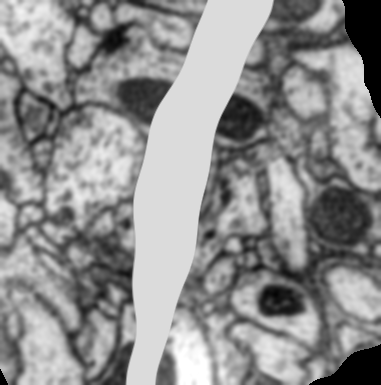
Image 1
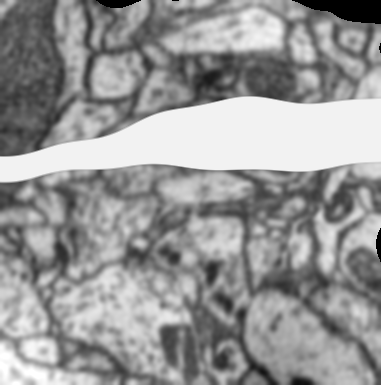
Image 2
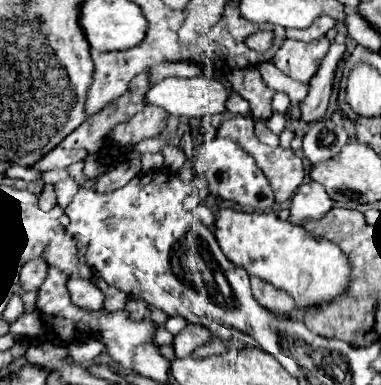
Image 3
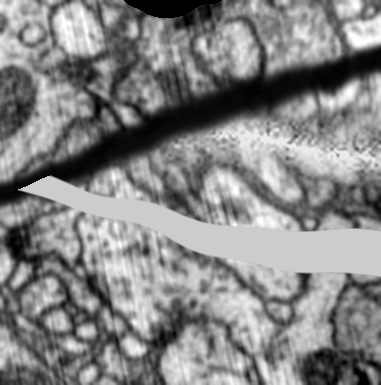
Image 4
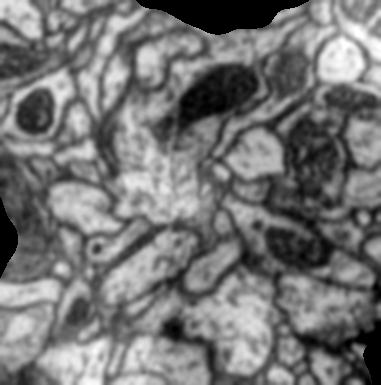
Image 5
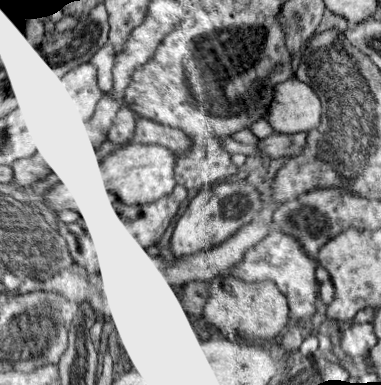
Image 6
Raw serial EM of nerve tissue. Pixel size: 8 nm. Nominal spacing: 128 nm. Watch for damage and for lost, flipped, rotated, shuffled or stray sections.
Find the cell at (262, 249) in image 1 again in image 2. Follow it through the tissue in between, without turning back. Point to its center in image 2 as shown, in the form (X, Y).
(297, 205)

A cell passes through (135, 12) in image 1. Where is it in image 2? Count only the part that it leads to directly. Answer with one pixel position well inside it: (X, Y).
(83, 123)

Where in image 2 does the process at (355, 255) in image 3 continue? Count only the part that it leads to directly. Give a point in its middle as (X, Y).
(345, 309)

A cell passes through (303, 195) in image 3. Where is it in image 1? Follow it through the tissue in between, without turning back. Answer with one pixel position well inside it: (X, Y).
(267, 299)

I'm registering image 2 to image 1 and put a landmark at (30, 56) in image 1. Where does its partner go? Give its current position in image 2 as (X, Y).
(9, 311)

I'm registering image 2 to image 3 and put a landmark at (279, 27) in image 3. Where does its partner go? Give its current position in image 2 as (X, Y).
(258, 55)

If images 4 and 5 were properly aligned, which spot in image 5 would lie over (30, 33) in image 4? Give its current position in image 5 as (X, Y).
(366, 77)

